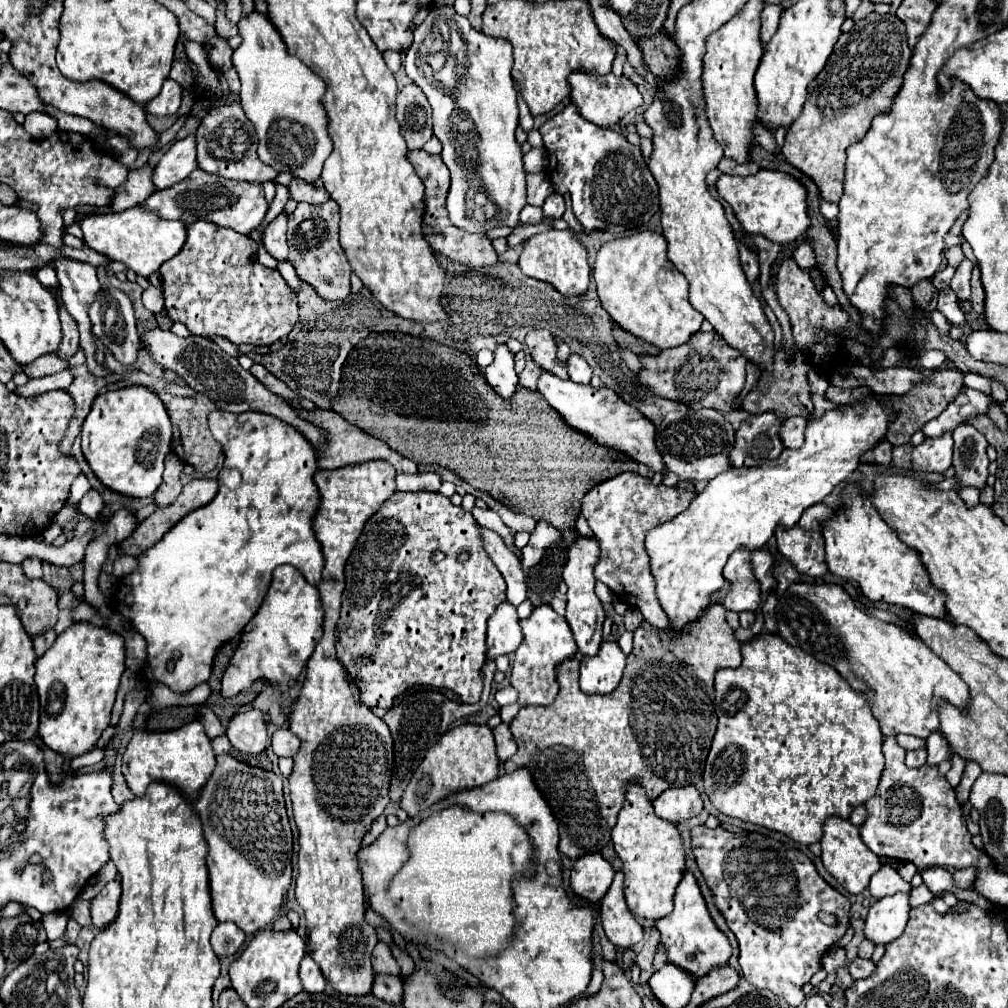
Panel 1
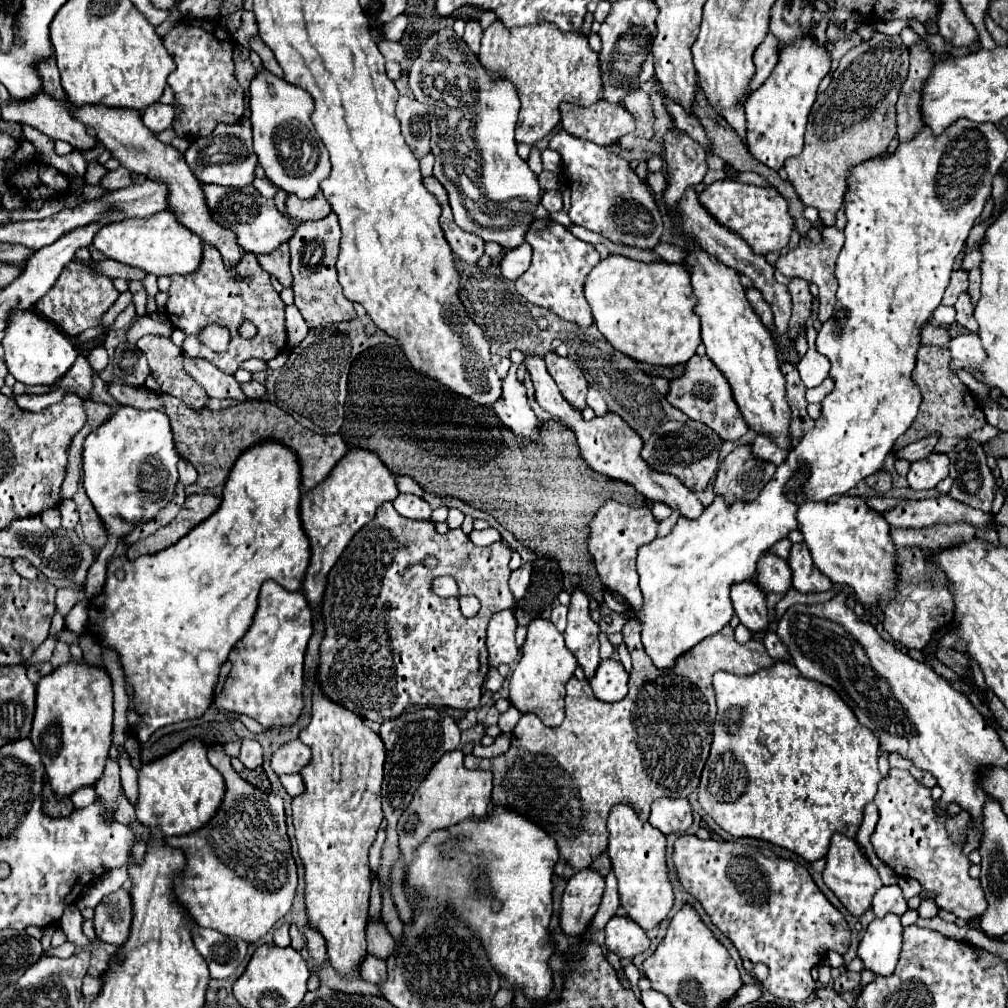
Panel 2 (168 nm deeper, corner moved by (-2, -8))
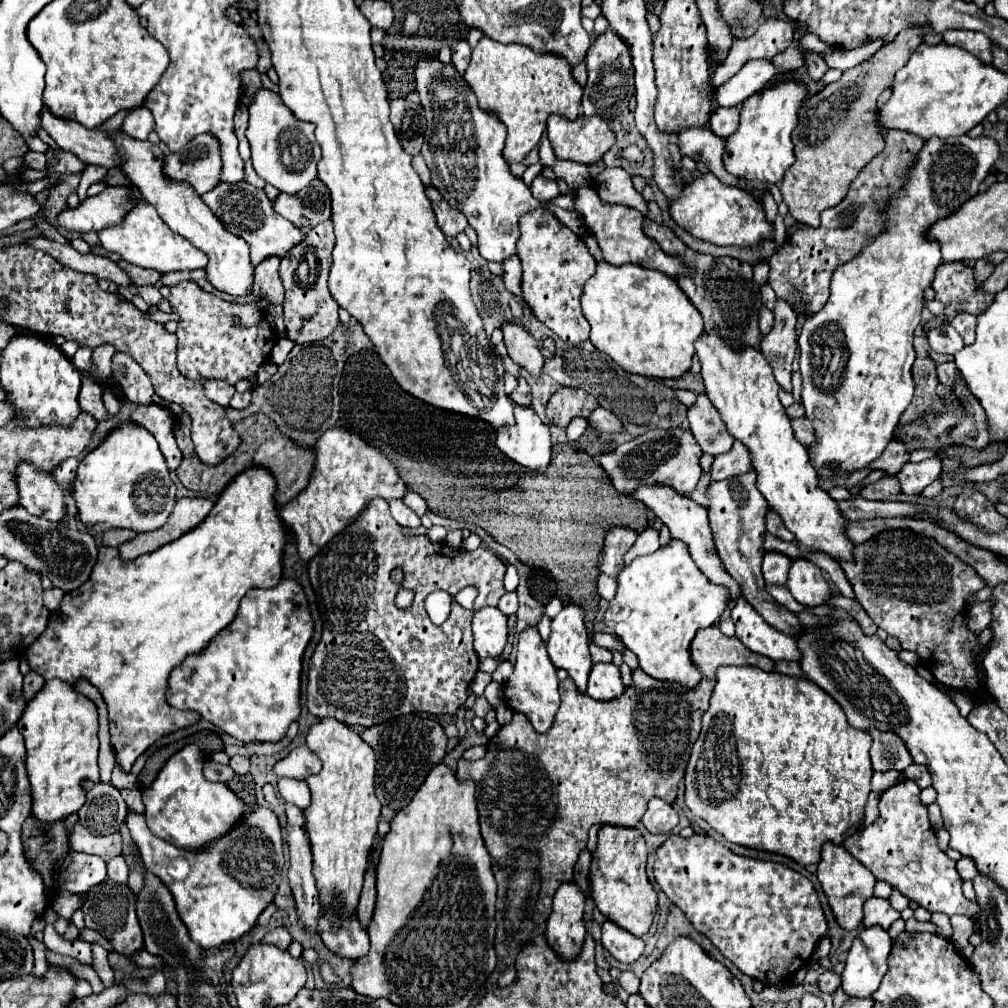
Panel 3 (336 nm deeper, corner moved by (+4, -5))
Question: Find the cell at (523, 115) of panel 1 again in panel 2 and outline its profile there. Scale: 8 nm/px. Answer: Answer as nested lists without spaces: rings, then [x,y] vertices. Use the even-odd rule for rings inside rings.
[[[531,145],[531,152],[527,162],[530,169],[536,175],[539,175],[542,172],[543,167],[542,167],[541,153],[534,145]]]

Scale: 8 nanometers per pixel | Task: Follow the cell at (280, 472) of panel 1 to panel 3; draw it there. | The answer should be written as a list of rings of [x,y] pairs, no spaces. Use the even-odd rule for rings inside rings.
[[[249,468],[245,470],[243,474],[239,474],[219,496],[219,500],[215,502],[213,510],[209,512],[209,518],[205,518],[205,522],[201,526],[197,526],[193,532],[181,536],[177,542],[173,544],[165,544],[161,550],[155,550],[153,554],[143,554],[143,556],[137,556],[135,560],[123,560],[119,556],[119,550],[117,548],[111,548],[111,546],[103,546],[99,550],[99,560],[91,572],[91,578],[89,582],[85,582],[85,586],[79,586],[77,590],[71,590],[63,596],[59,608],[53,612],[53,618],[49,620],[49,626],[45,628],[45,634],[41,634],[41,638],[37,638],[37,642],[33,642],[33,646],[29,646],[29,650],[25,650],[27,654],[23,654],[23,658],[27,660],[29,668],[37,674],[41,674],[45,680],[53,680],[53,678],[59,678],[71,686],[75,686],[77,680],[87,680],[91,682],[103,696],[105,704],[107,704],[107,710],[109,710],[109,732],[111,732],[111,748],[113,748],[113,754],[115,754],[115,764],[127,774],[133,766],[133,762],[149,748],[153,746],[159,738],[175,732],[175,730],[181,730],[181,728],[187,728],[195,722],[199,722],[199,714],[197,712],[191,712],[191,710],[175,710],[171,708],[167,702],[165,702],[165,692],[167,692],[167,678],[169,678],[169,672],[179,666],[187,654],[197,654],[201,652],[207,642],[217,636],[225,626],[229,626],[237,614],[237,608],[239,608],[239,602],[241,598],[253,590],[253,588],[273,588],[277,586],[277,582],[281,580],[281,556],[283,556],[283,546],[285,546],[285,530],[283,530],[283,524],[277,516],[277,510],[275,510],[275,500],[273,500],[273,492],[275,492],[275,482],[273,478],[267,474],[265,468]]]

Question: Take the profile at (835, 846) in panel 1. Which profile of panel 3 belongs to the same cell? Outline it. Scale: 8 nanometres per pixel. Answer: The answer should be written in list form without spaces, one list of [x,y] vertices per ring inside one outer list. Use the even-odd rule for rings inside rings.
[[[827,842],[827,844],[823,844],[823,850],[821,850],[817,878],[821,882],[821,888],[827,896],[827,902],[831,906],[831,912],[833,912],[837,924],[843,930],[859,928],[859,924],[863,920],[863,904],[873,896],[873,886],[877,882],[873,878],[873,874],[869,874],[869,870],[865,870],[865,866],[861,866],[861,862],[857,862],[857,858],[853,858],[843,846]]]

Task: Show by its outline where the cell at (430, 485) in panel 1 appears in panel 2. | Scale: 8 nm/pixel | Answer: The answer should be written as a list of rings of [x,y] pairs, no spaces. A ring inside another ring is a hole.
[[[399,493],[397,499],[393,501],[395,509],[403,515],[403,517],[411,517],[411,519],[429,519],[431,517],[431,507],[423,497],[415,497],[411,493]]]

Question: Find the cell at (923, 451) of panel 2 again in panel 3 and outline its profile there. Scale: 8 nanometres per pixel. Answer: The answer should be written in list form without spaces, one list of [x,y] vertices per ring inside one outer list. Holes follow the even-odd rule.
[[[891,440],[889,446],[883,450],[883,454],[877,460],[873,460],[869,466],[871,470],[883,470],[889,476],[895,476],[907,460],[909,460],[909,452],[905,450],[905,444]]]

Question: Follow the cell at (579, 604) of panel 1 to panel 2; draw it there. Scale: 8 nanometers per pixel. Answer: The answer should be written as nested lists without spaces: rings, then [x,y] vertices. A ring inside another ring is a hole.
[[[575,589],[569,603],[569,619],[565,629],[565,645],[577,657],[587,679],[599,665],[599,633],[601,627],[591,619],[589,597],[585,591]]]

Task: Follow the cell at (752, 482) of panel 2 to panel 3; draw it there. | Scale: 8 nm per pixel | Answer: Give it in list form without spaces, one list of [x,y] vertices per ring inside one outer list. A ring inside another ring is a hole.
[[[747,472],[729,480],[711,482],[709,484],[709,522],[713,528],[715,548],[719,558],[723,560],[727,572],[739,582],[743,588],[745,600],[763,616],[767,624],[771,624],[775,630],[797,638],[803,632],[803,624],[799,618],[791,612],[787,612],[785,606],[777,604],[767,592],[765,592],[765,580],[761,576],[761,562],[763,562],[763,536],[765,536],[765,514],[769,510],[763,494],[755,486],[757,478],[755,472]]]

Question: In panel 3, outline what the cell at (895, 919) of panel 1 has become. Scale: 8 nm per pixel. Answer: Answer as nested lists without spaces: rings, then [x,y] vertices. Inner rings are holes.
[[[879,926],[863,928],[853,940],[845,970],[841,974],[841,990],[849,998],[869,998],[887,972],[887,956],[893,942]]]

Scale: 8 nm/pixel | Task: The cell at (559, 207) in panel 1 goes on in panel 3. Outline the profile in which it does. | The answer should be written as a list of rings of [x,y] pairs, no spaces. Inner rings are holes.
[[[537,174],[537,178],[531,184],[531,192],[533,192],[535,200],[539,200],[539,202],[549,202],[549,200],[553,200],[553,198],[559,196],[557,182],[545,178],[543,174]]]

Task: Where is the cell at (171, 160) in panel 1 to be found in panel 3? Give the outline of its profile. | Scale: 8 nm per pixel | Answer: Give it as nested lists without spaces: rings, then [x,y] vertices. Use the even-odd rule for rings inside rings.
[[[113,186],[105,188],[101,194],[87,198],[79,204],[79,208],[69,208],[61,212],[59,224],[73,232],[89,232],[103,230],[119,224],[123,216],[135,206],[129,198],[129,188]]]

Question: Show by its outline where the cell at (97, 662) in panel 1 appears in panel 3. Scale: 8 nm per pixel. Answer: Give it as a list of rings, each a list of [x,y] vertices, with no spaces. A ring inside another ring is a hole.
[[[61,680],[45,682],[43,690],[27,704],[17,722],[25,738],[25,768],[31,784],[31,814],[41,824],[55,824],[77,812],[85,804],[83,782],[99,782],[97,768],[97,708],[73,686]]]

